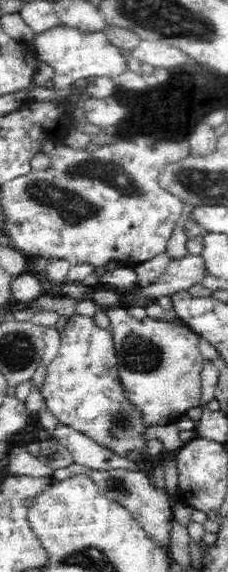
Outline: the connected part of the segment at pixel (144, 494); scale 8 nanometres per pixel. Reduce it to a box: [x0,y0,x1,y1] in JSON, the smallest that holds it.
[52,463,173,553]

